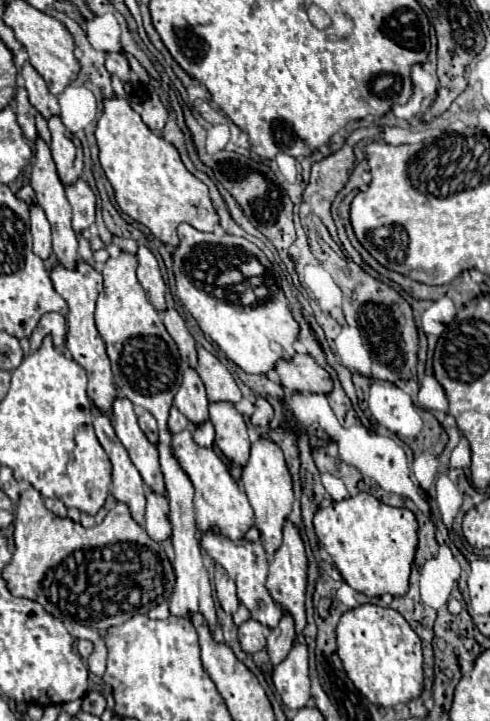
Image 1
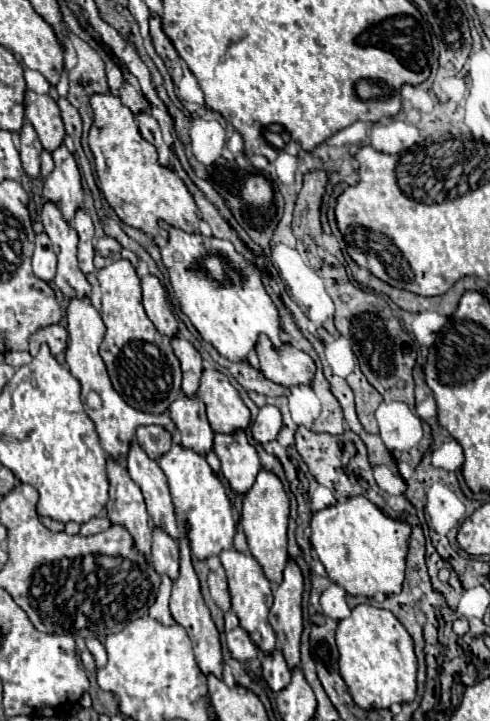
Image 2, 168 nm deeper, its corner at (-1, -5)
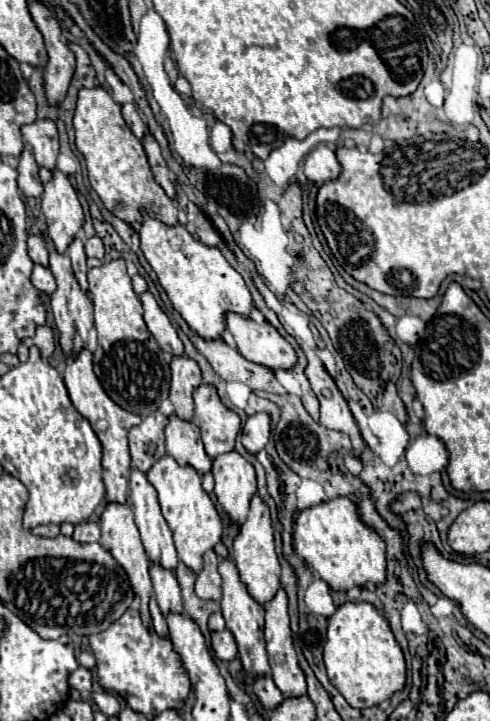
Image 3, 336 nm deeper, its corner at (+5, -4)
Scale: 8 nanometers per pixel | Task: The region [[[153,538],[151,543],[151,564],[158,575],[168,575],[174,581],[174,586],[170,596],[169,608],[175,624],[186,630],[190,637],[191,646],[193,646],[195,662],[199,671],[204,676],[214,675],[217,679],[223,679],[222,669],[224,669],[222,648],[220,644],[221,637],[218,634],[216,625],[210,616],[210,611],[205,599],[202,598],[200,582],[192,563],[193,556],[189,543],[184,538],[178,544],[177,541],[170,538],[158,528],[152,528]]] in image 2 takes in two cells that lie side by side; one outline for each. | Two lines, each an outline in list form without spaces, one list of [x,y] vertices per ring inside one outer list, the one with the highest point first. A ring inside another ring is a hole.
[[[152,528],[151,564],[158,575],[168,575],[177,582],[179,577],[180,552],[179,544],[158,528]]]
[[[184,538],[179,543],[180,552],[180,565],[179,565],[179,577],[177,582],[174,582],[174,586],[170,596],[169,608],[172,618],[174,618],[175,624],[181,626],[183,630],[186,630],[188,637],[190,637],[191,646],[193,646],[195,662],[198,665],[199,671],[204,676],[214,675],[217,679],[223,679],[222,669],[224,669],[222,648],[220,644],[221,637],[218,634],[216,625],[210,616],[210,611],[205,599],[202,598],[200,590],[200,582],[194,566],[192,563],[193,556],[189,543]]]

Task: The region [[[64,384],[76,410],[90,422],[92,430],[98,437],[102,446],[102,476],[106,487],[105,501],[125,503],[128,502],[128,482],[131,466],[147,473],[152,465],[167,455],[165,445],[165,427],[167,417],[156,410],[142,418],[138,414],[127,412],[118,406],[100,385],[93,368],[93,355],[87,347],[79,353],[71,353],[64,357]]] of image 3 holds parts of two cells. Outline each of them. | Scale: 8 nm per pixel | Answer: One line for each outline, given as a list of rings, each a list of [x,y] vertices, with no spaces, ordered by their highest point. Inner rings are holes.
[[[87,347],[79,350],[79,353],[71,353],[64,357],[64,384],[68,389],[68,394],[76,410],[90,422],[92,430],[98,437],[102,446],[102,476],[106,487],[105,501],[125,503],[128,502],[128,482],[130,468],[133,466],[129,454],[129,430],[137,424],[142,423],[142,417],[132,412],[127,412],[118,406],[100,385],[100,380],[96,377],[93,368],[93,355]]]
[[[156,410],[129,430],[129,454],[133,466],[147,473],[152,465],[167,455],[165,427],[167,417]]]

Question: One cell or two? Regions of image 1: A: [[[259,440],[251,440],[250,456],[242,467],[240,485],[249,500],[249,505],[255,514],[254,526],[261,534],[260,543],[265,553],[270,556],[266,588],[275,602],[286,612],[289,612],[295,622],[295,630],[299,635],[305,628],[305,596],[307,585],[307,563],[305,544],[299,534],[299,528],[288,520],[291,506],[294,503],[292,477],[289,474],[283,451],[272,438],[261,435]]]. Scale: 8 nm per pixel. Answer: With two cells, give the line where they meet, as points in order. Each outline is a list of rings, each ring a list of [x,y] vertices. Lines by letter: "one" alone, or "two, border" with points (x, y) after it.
A: two, border (287, 519), (282, 525), (280, 544), (271, 556)

